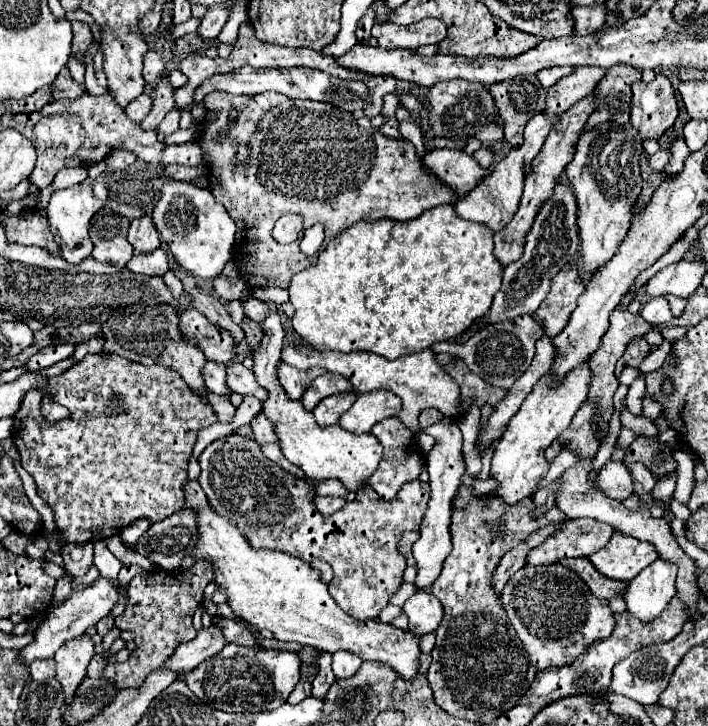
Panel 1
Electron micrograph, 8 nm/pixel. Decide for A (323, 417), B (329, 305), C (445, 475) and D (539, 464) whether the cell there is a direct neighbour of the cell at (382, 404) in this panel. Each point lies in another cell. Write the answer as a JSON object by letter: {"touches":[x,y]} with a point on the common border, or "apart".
{"A":{"touches":[348,408]},"B":"apart","C":"apart","D":"apart"}

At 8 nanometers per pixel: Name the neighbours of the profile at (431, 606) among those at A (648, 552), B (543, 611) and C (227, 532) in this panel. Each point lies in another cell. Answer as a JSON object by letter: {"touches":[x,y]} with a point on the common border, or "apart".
{"A":"apart","B":"apart","C":{"touches":[413,633]}}

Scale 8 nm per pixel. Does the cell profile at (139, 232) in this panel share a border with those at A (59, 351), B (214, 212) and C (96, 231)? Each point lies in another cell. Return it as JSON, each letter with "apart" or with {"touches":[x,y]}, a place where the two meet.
{"A":"apart","B":{"touches":[156,229]},"C":{"touches":[127,239]}}

